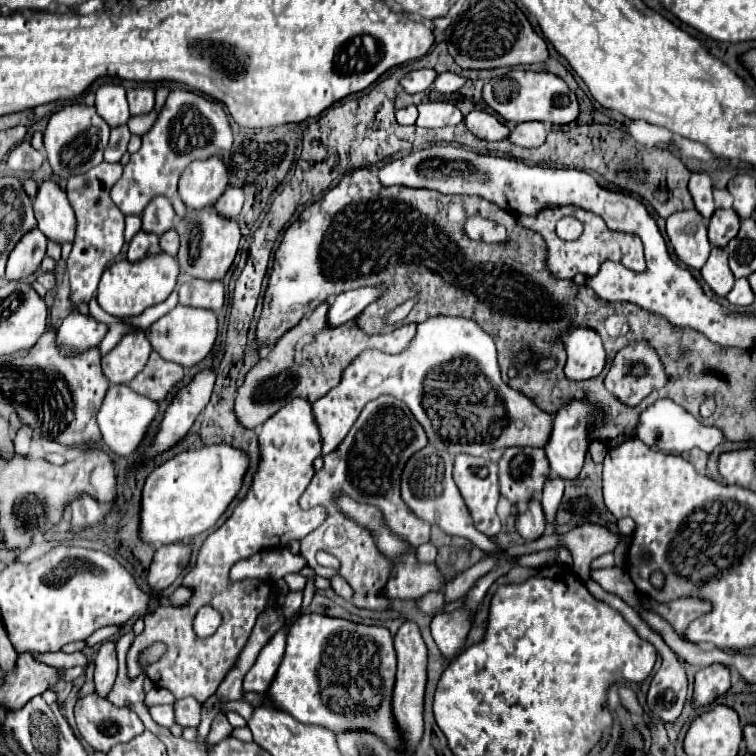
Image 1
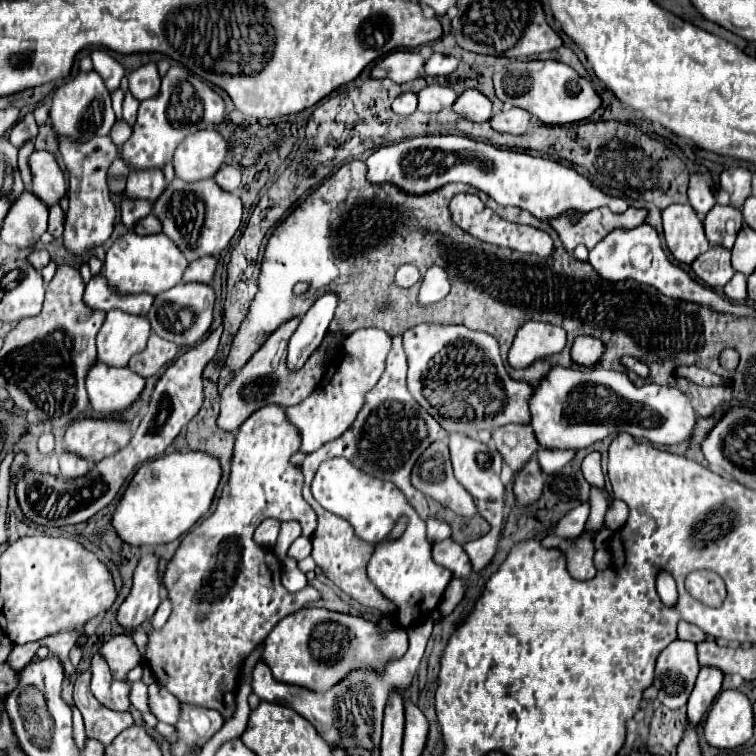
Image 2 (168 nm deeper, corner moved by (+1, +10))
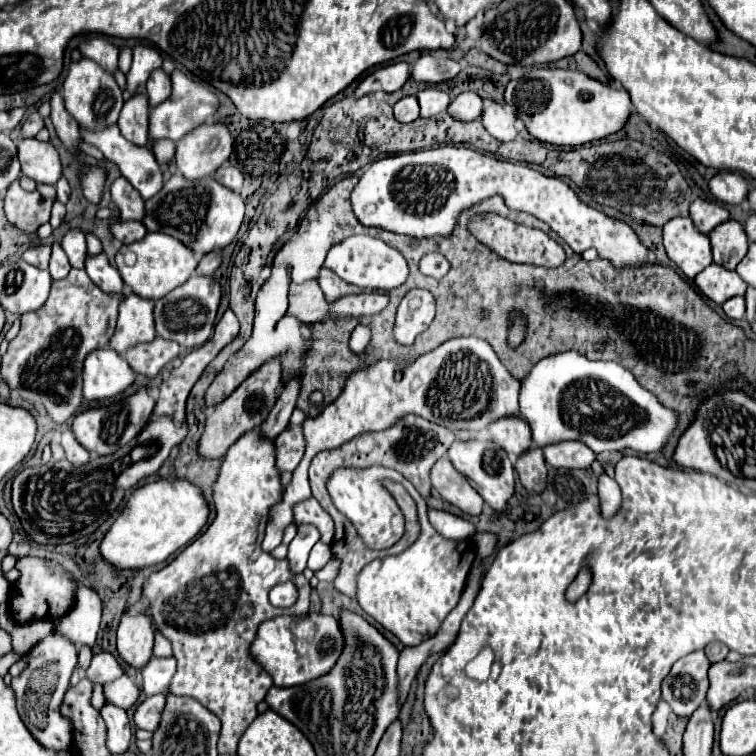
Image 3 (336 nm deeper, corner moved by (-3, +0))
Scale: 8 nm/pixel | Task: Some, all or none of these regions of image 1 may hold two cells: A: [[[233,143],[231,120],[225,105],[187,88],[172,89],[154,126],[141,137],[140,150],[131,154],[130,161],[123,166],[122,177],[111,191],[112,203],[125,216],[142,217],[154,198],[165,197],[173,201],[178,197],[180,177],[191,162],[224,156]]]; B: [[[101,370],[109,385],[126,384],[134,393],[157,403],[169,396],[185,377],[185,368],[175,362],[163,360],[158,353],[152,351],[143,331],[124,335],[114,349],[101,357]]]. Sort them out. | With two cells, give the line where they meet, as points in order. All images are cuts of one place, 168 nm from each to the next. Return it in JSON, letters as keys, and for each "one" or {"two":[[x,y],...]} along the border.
{"A":"one","B":{"two":[[151,350],[143,368],[126,384]]}}

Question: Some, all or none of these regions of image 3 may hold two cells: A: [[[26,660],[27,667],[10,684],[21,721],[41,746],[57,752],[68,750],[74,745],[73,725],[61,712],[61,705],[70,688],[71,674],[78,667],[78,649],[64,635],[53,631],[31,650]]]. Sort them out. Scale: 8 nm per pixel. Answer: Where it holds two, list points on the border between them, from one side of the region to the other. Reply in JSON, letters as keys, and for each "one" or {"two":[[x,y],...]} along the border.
{"A":"one"}

